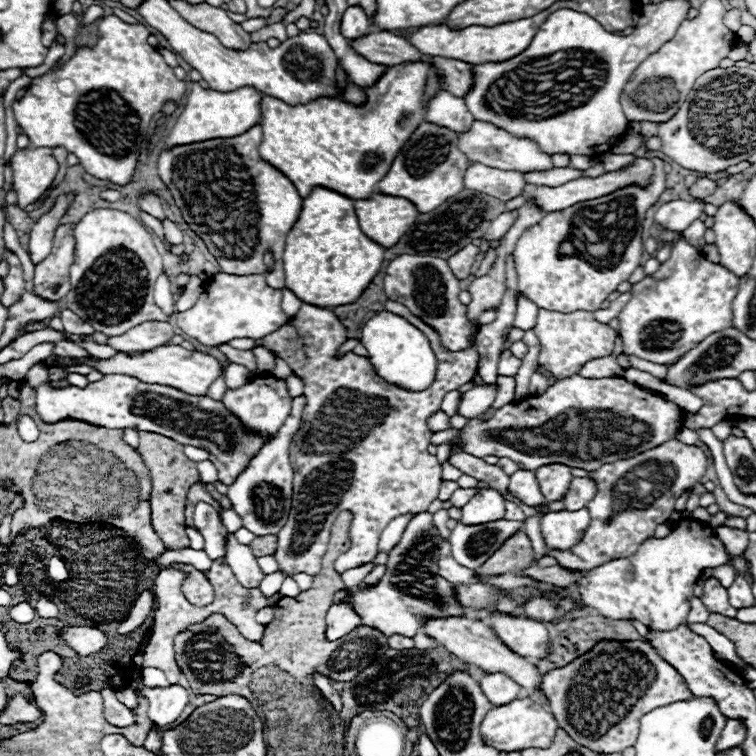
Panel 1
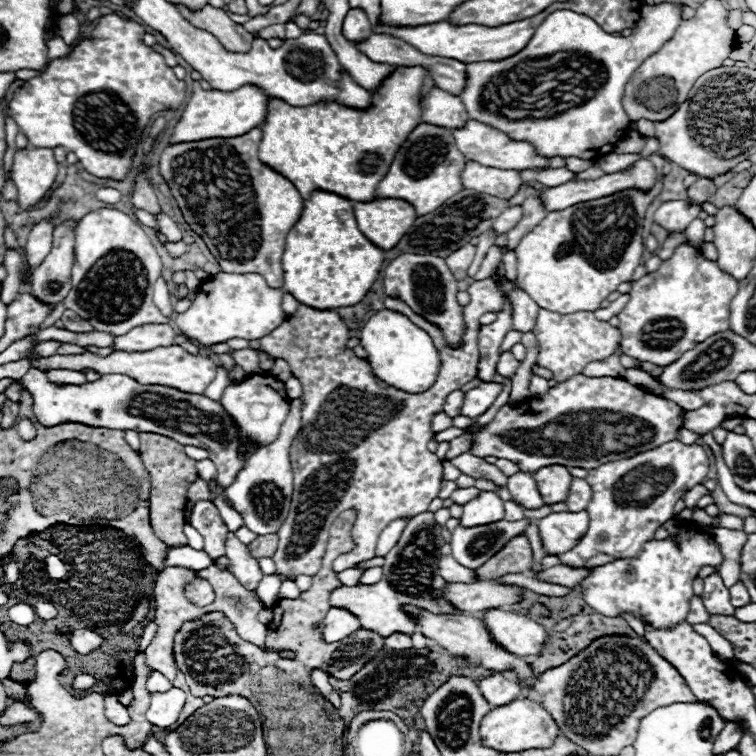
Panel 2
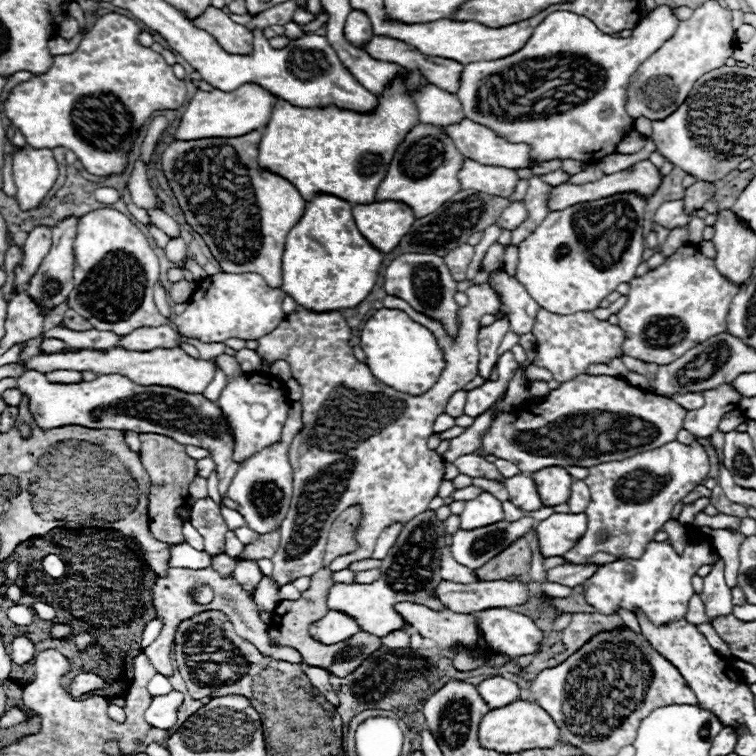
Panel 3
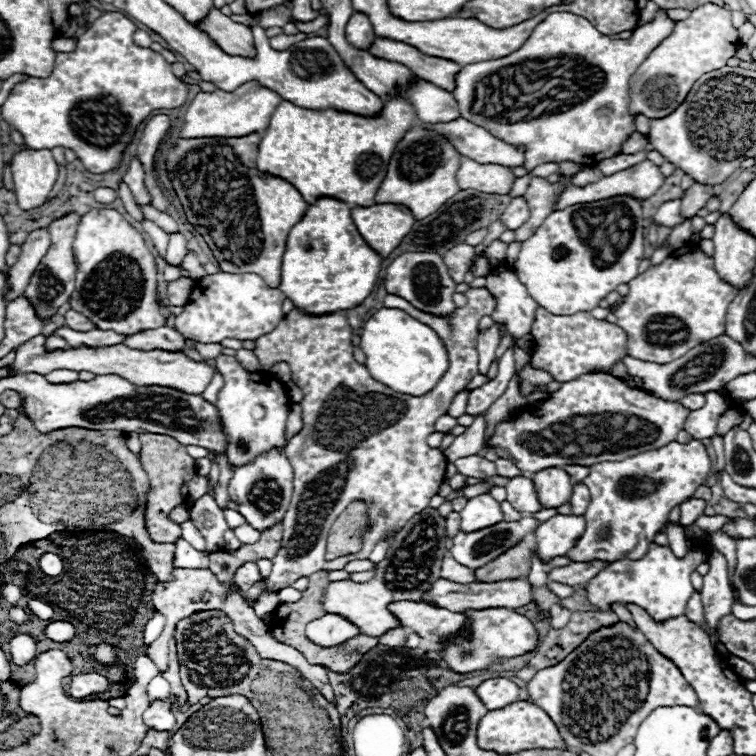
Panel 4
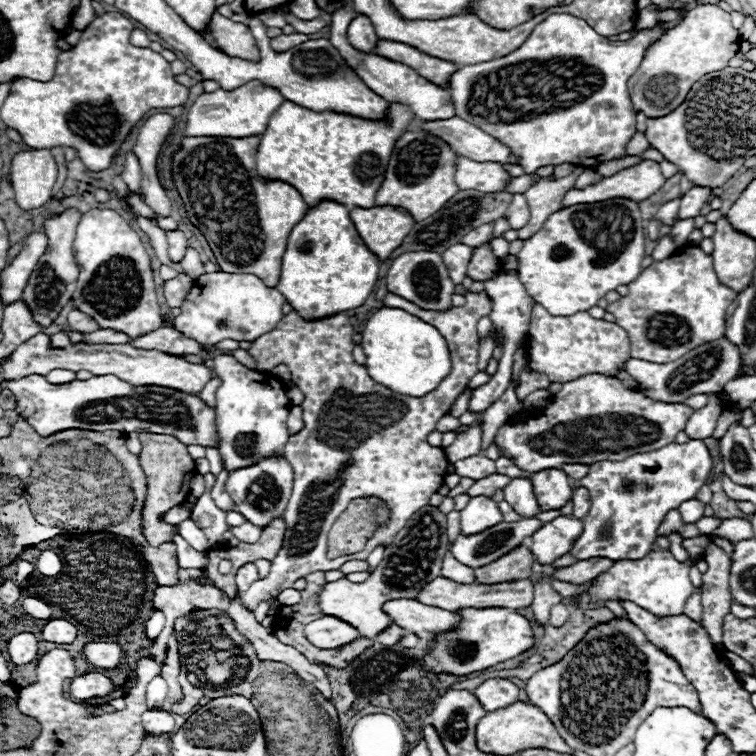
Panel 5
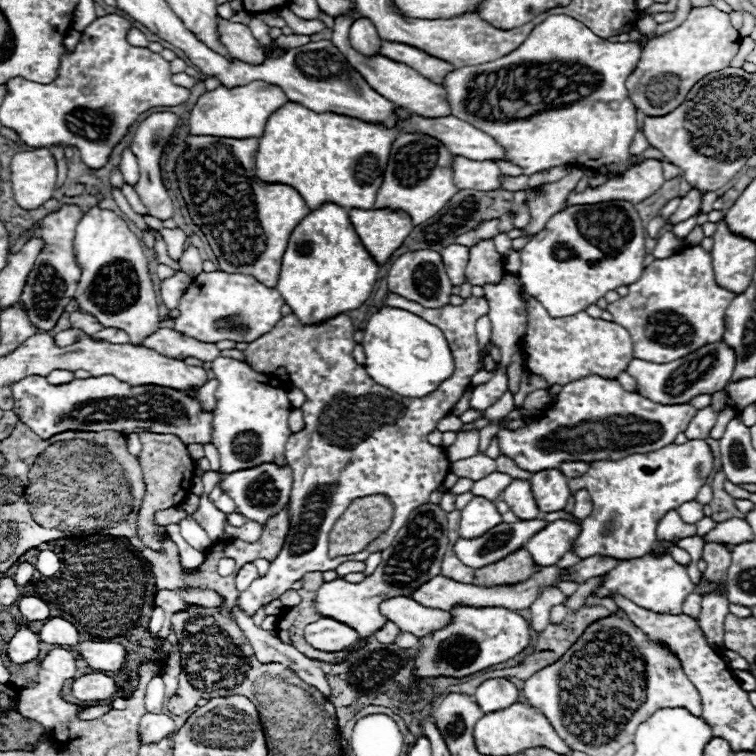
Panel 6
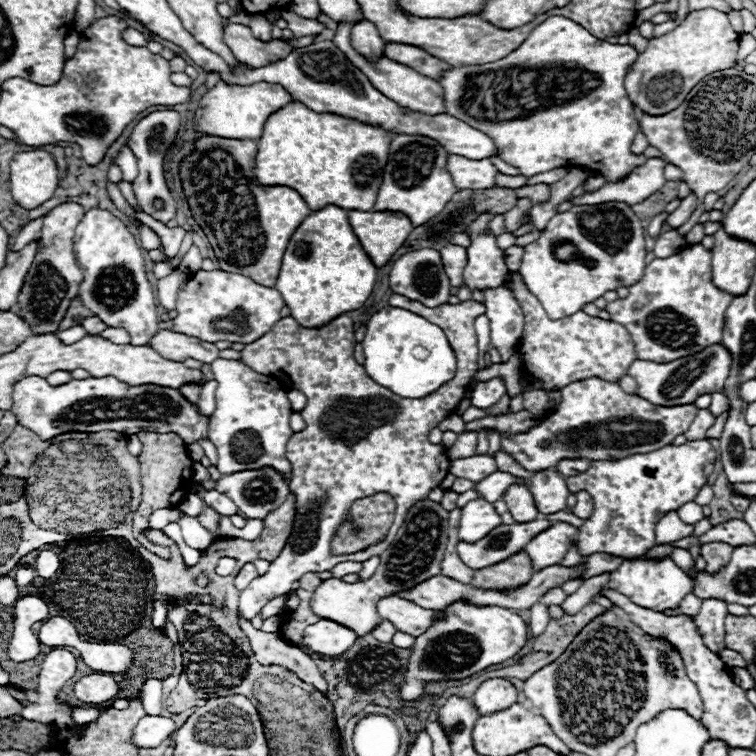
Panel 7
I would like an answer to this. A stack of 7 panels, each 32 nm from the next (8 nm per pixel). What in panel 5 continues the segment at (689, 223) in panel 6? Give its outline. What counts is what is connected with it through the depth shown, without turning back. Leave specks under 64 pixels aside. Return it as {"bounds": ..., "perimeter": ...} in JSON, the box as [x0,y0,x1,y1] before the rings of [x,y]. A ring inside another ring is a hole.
{"bounds":[670,220,694,246],"perimeter":[[[682,220],[682,222],[672,226],[670,234],[672,234],[672,238],[678,246],[684,246],[688,242],[688,236],[690,236],[692,230],[694,230],[694,220]]]}

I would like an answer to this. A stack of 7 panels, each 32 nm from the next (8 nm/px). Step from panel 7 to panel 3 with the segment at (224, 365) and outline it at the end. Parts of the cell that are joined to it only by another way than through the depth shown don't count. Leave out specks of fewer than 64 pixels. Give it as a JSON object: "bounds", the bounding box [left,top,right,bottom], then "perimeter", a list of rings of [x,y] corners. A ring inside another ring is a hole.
{"bounds":[216,354,290,462],"perimeter":[[[220,354],[216,358],[216,366],[226,374],[226,386],[220,392],[218,406],[226,418],[226,424],[234,436],[234,452],[232,458],[236,462],[246,462],[256,452],[280,442],[282,426],[286,422],[290,400],[286,398],[286,390],[280,380],[264,374],[248,374],[240,378],[240,364],[234,356]],[[276,384],[276,386],[272,386]]]}

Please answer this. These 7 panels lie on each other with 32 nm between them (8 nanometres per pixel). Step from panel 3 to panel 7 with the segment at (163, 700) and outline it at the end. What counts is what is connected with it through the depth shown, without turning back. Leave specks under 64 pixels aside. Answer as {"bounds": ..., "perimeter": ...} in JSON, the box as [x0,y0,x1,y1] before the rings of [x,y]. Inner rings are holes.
{"bounds":[132,716,176,748],"perimeter":[[[144,716],[134,732],[132,732],[132,742],[138,748],[156,748],[160,746],[172,732],[176,730],[176,724],[172,718],[162,718],[162,716]]]}

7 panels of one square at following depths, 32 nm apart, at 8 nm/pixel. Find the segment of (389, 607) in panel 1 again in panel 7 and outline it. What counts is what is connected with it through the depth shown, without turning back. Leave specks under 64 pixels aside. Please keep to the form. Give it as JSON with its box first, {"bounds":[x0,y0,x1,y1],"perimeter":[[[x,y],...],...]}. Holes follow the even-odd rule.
{"bounds":[310,498,448,634],"perimeter":[[[430,498],[416,502],[400,526],[394,542],[390,548],[382,554],[382,562],[376,570],[376,574],[366,582],[348,584],[338,578],[322,580],[320,586],[312,594],[310,608],[320,618],[338,622],[342,626],[348,626],[356,634],[368,634],[378,622],[376,614],[376,600],[394,594],[394,590],[406,590],[406,586],[414,586],[418,582],[424,582],[426,578],[432,578],[434,574],[440,574],[440,562],[444,558],[446,542],[448,542],[448,510],[444,510],[438,502],[432,502]]]}

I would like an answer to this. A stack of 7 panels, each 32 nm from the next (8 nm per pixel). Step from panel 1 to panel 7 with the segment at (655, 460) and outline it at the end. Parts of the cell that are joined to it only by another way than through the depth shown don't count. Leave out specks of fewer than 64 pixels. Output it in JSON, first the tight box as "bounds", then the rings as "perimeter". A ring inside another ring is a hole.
{"bounds":[566,440,716,558],"perimeter":[[[694,440],[686,442],[682,446],[664,446],[660,450],[648,452],[648,454],[634,454],[620,460],[594,460],[586,472],[580,472],[578,476],[566,476],[566,486],[570,492],[586,490],[594,500],[594,512],[588,520],[584,520],[584,526],[578,530],[578,552],[582,556],[590,556],[596,552],[608,552],[614,556],[624,558],[638,558],[646,554],[656,542],[654,542],[654,528],[656,522],[672,512],[684,506],[686,502],[692,502],[700,488],[708,482],[708,476],[714,470],[716,462],[716,450],[708,440]]]}

